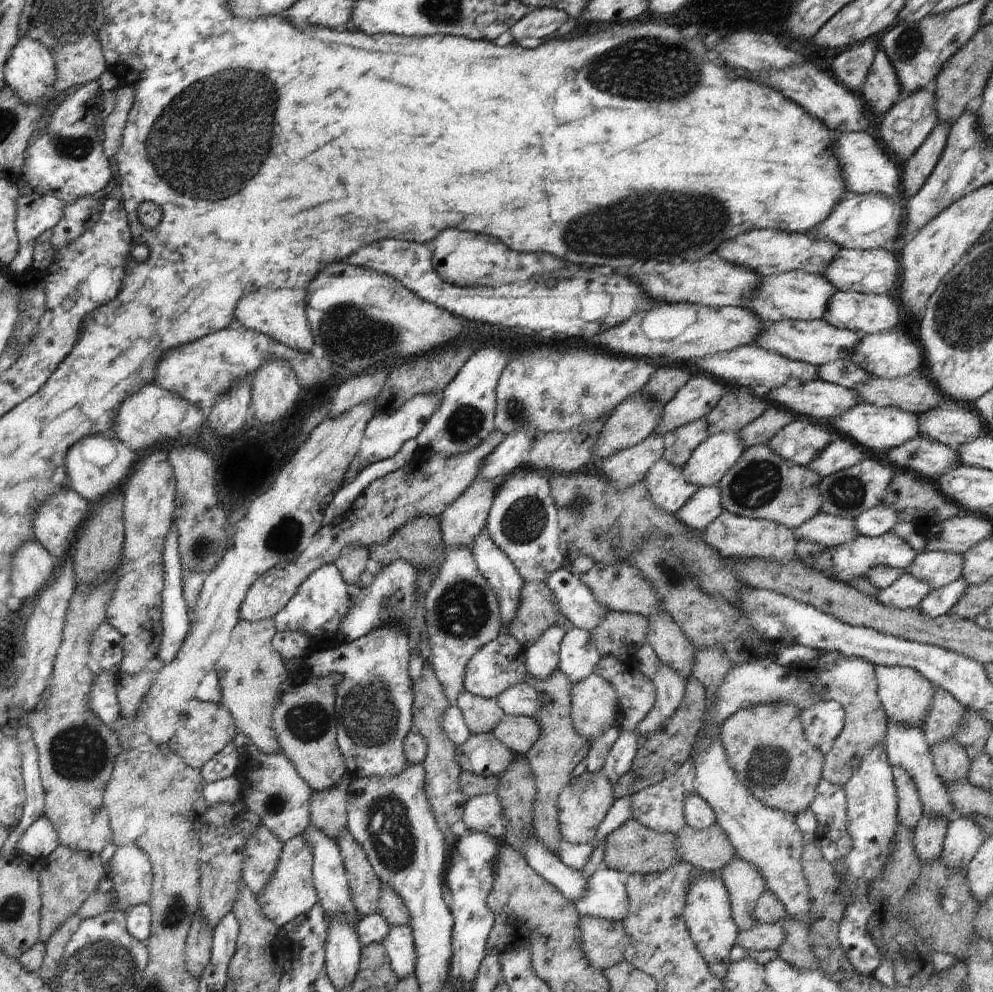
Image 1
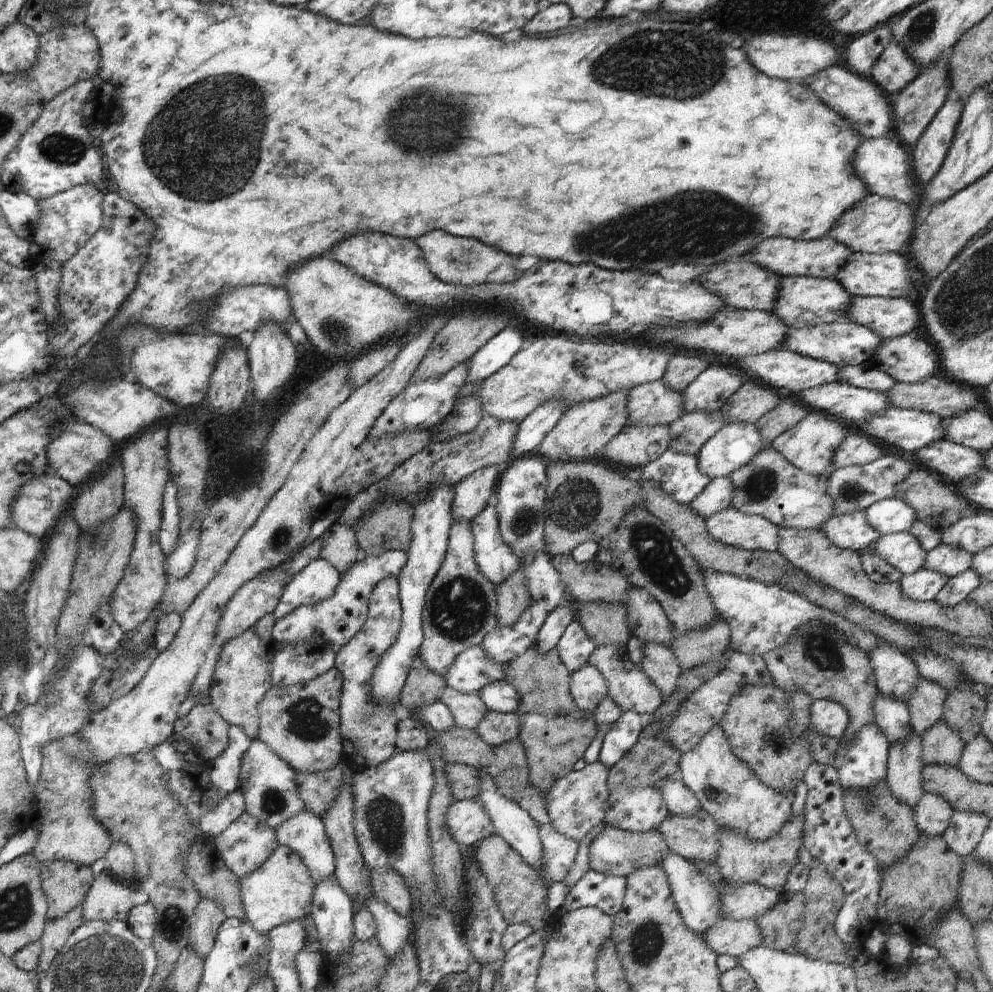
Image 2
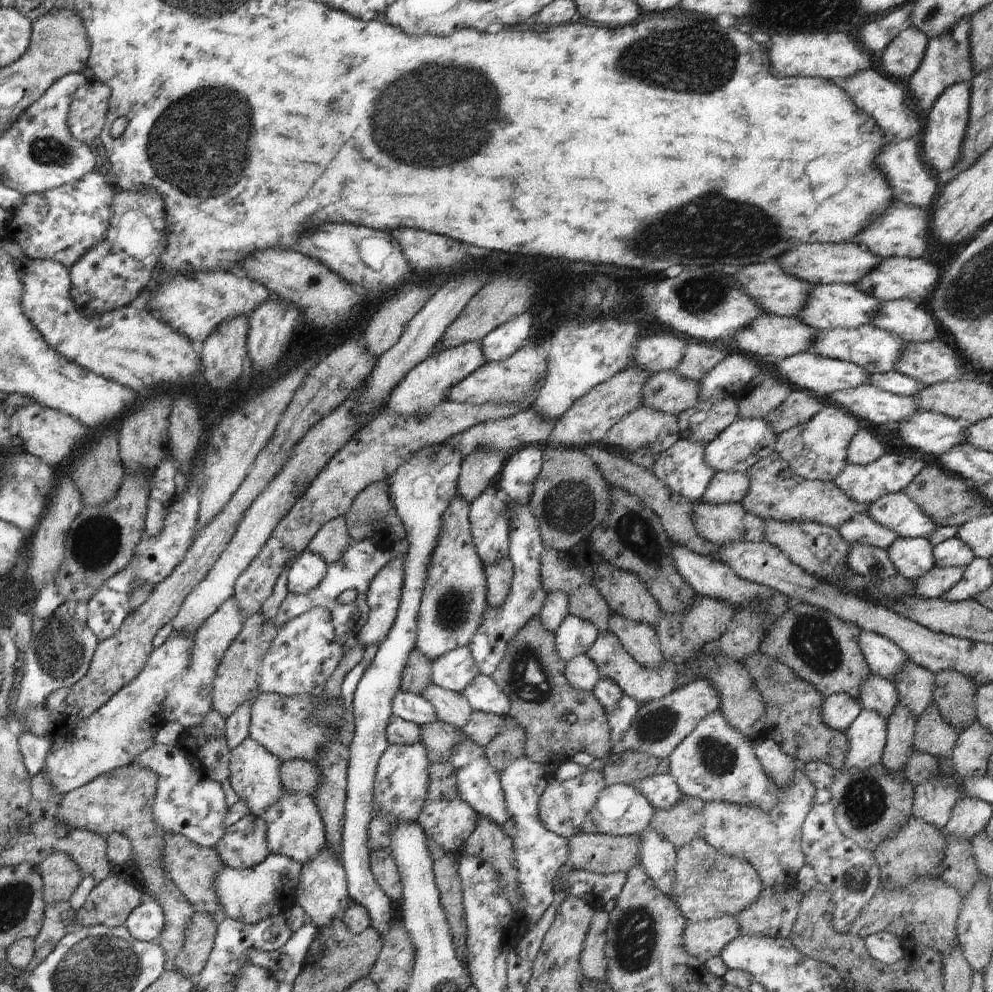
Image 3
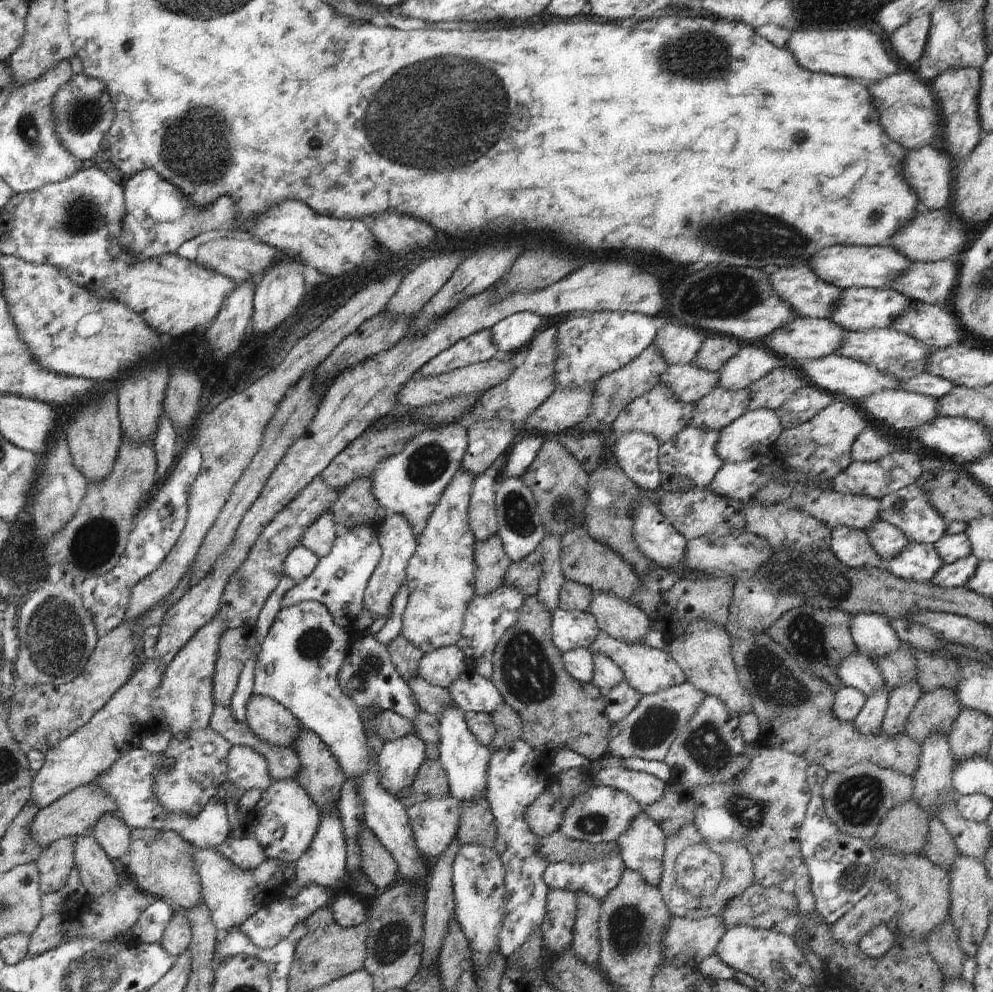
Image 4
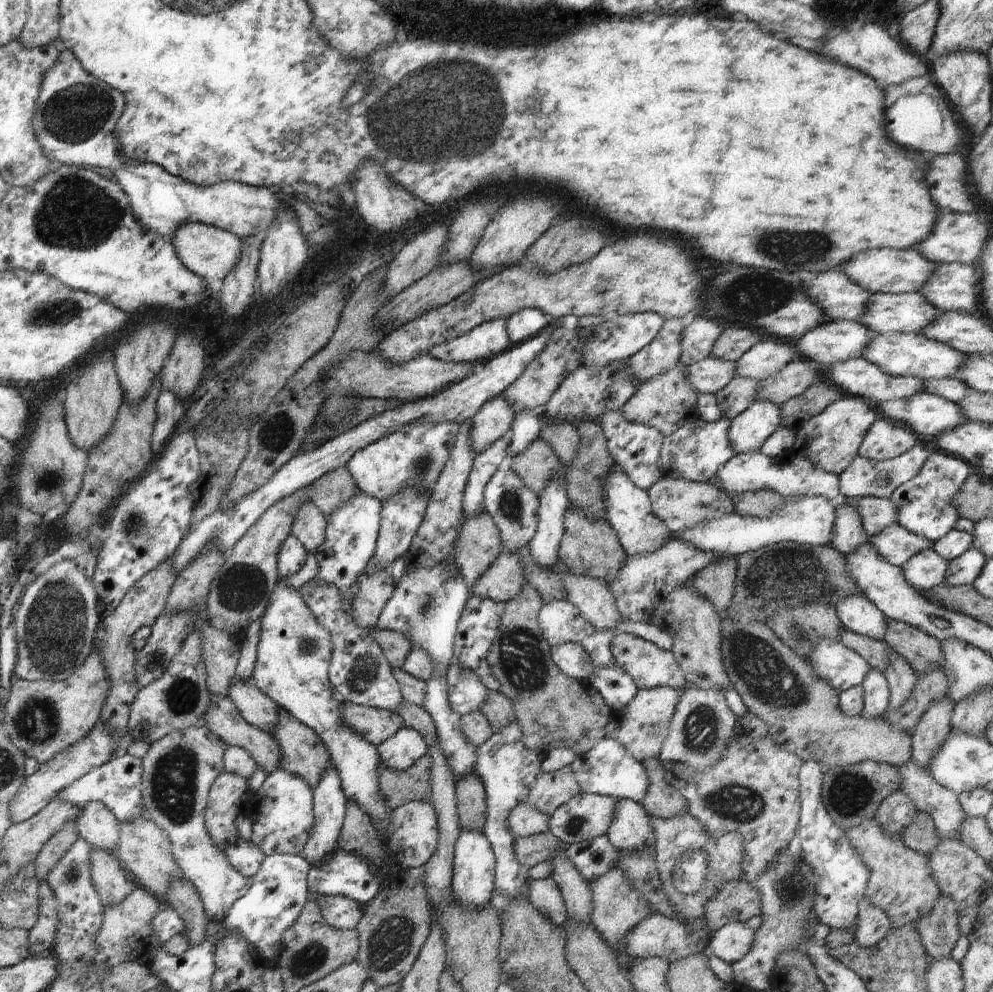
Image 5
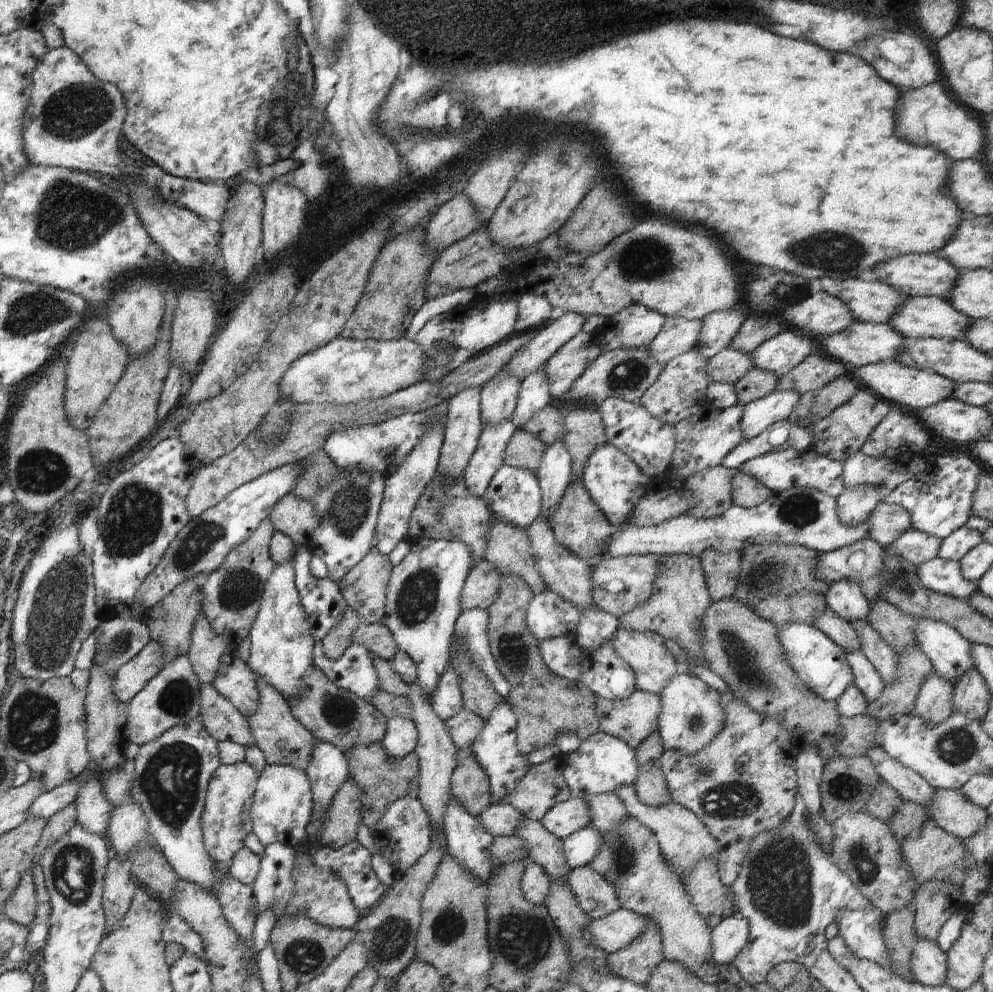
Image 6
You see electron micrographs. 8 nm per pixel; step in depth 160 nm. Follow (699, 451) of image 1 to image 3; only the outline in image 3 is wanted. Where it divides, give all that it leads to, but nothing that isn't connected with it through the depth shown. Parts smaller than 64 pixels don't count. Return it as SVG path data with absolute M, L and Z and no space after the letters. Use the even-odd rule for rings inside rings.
M738 418L726 430L706 444L704 462L715 471L744 473L761 458L776 453L777 435L764 418Z

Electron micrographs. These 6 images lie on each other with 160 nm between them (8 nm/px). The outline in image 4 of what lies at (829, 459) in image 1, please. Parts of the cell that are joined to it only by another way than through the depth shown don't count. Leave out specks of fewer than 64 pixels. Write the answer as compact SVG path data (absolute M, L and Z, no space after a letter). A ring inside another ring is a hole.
M868 425L853 442L851 460L871 463L896 450L901 450L900 444L894 448L892 441L886 441L880 433Z

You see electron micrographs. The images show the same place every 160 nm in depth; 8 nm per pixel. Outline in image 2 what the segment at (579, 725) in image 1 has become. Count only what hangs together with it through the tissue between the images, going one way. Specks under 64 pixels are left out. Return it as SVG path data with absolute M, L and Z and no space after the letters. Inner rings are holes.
M589 663L570 674L569 690L576 706L589 714L594 714L598 704L609 696L606 680Z

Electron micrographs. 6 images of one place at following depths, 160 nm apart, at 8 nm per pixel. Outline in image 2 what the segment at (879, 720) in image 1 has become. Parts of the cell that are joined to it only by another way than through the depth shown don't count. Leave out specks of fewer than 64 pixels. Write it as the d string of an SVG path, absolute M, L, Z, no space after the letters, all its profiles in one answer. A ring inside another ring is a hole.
M806 622L805 626L798 626L794 634L786 640L784 646L770 650L761 655L766 668L772 676L773 683L785 692L802 690L816 701L817 699L832 700L842 704L848 712L850 724L840 738L840 752L831 764L838 769L844 762L846 750L858 730L875 723L874 698L878 694L876 678L870 664L870 658L860 646L852 646L840 630L834 630L822 622Z

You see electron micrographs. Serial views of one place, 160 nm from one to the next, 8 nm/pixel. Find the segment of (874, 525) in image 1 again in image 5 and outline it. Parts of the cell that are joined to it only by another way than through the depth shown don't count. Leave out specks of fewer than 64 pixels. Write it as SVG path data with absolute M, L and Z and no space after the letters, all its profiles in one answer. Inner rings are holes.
M931 452L920 472L892 493L890 500L898 511L897 523L929 541L942 538L959 518L953 507L953 496L969 475L970 466L966 461L945 452Z

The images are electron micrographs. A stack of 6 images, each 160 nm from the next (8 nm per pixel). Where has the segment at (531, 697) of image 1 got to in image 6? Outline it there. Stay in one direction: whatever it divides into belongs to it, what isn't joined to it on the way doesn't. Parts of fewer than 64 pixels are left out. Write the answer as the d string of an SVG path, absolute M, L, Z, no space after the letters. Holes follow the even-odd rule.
M448 666L445 674L438 678L434 692L430 694L431 708L444 722L452 716L457 716L464 709L458 684L460 684L458 672L452 666Z

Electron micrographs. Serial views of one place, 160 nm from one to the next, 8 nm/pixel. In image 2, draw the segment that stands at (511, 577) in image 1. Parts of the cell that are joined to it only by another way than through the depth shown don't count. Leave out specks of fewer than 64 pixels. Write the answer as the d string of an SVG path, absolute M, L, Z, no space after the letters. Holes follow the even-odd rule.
M487 505L471 521L471 528L478 569L493 586L502 584L504 578L512 576L514 570L519 570L521 559L500 535L498 510Z

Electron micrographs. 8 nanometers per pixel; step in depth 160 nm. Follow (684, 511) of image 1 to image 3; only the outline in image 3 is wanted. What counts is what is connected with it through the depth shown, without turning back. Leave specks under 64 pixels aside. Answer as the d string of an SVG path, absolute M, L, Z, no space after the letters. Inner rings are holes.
M716 471L700 500L714 505L740 503L750 486L747 474Z

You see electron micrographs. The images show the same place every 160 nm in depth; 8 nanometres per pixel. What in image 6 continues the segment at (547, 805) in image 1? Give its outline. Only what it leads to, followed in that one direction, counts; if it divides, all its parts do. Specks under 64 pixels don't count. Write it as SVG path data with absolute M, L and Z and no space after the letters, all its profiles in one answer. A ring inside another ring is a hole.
M512 574L502 575L500 578L500 590L498 598L494 598L491 606L485 609L488 614L488 632L489 648L492 656L498 662L498 670L504 674L504 677L510 682L510 694L506 698L507 704L513 709L517 719L516 746L519 754L526 755L538 748L551 746L552 742L558 738L562 732L574 732L580 741L590 738L592 734L600 731L600 718L596 712L594 696L588 688L580 681L570 681L555 676L546 666L538 652L538 641L532 632L526 628L526 606L534 594L531 592L528 584L522 578Z

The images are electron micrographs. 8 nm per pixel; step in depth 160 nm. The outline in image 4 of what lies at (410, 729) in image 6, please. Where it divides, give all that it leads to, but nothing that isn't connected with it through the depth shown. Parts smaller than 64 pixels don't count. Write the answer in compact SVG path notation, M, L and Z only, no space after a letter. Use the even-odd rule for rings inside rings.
M416 733L386 741L377 754L381 785L396 798L408 789L426 758L425 742Z

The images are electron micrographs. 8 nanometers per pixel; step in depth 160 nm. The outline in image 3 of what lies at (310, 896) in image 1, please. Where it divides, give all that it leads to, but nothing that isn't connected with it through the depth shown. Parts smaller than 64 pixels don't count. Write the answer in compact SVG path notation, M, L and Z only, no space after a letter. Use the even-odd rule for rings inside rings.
M270 853L261 863L245 869L224 866L215 878L215 893L226 916L237 921L254 924L277 917L285 909L296 905L295 888L299 885L300 871L304 865L288 855Z

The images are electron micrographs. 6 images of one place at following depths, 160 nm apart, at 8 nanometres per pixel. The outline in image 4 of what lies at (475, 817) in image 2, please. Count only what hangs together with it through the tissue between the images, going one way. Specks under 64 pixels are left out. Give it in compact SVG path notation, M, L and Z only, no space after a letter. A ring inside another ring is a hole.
M456 797L428 799L407 807L416 848L427 861L436 860L457 836L461 802Z

